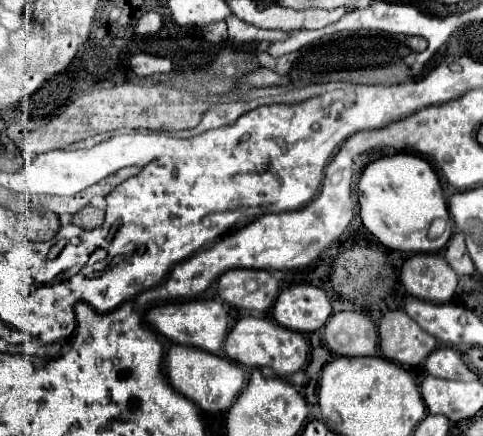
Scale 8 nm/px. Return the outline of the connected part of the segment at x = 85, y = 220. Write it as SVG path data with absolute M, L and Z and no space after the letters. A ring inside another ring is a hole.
M85 207L83 211L73 215L73 223L83 227L83 229L95 229L103 223L103 211L101 209L93 209L93 207Z

